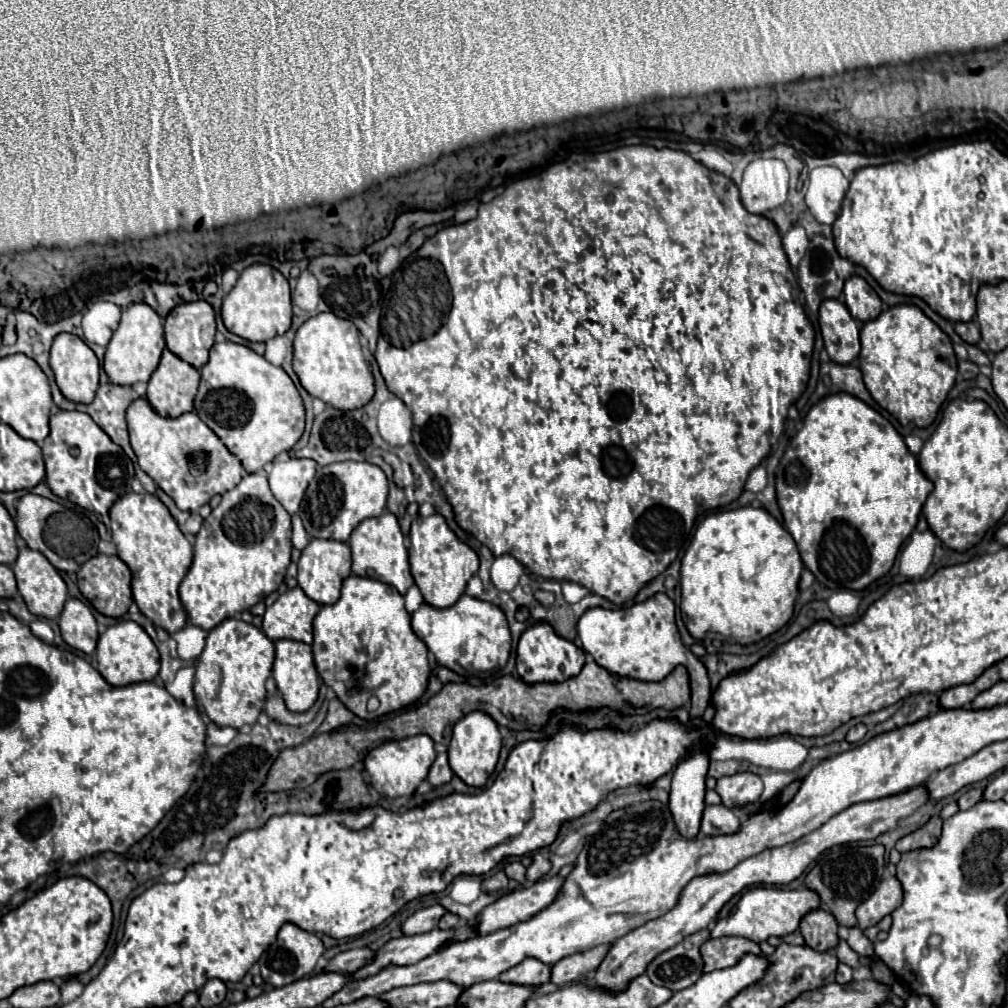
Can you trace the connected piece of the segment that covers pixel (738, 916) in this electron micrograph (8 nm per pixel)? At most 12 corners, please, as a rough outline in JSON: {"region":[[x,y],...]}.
{"region":[[755,887],[711,937],[763,943],[819,909],[811,889]]}

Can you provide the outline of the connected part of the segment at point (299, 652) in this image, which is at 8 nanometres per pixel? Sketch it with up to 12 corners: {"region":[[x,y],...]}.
{"region":[[275,643],[273,677],[291,713],[319,697],[311,645]]}

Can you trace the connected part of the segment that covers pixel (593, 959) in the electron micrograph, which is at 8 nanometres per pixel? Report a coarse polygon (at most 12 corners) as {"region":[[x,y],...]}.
{"region":[[607,945],[561,959],[551,983],[581,981],[599,967]]}

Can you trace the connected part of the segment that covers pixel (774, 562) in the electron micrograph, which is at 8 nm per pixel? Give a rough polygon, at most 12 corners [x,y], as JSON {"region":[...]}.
{"region":[[765,509],[707,515],[681,561],[697,639],[753,645],[803,571]]}

